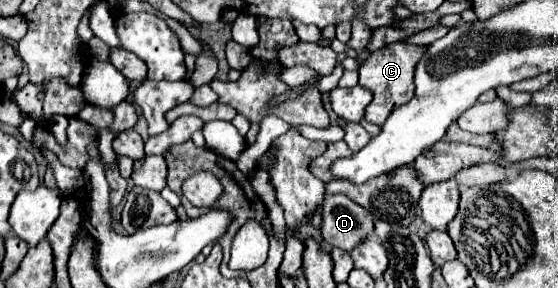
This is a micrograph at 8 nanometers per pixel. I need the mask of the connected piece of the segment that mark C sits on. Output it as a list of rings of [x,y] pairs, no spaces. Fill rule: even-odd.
[[[392,43],[384,49],[374,51],[368,61],[358,69],[360,73],[360,85],[370,89],[374,99],[372,103],[366,107],[366,121],[374,123],[374,125],[384,125],[384,121],[388,119],[388,115],[392,113],[392,109],[404,105],[410,101],[410,97],[414,97],[414,67],[420,61],[420,57],[424,55],[426,47],[418,47],[418,45],[408,45],[408,43]]]

